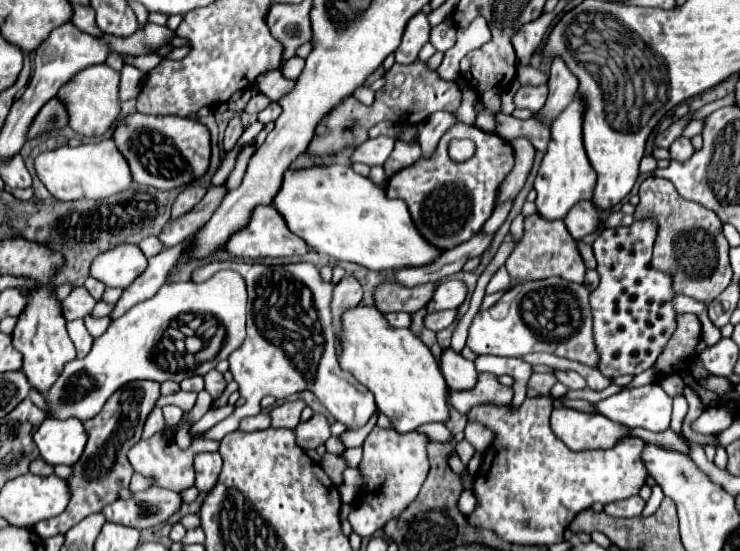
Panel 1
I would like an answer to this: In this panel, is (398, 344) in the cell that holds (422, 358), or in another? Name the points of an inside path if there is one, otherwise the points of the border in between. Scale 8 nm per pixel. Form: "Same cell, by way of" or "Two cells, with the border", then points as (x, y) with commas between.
Same cell, by way of (404, 356)

